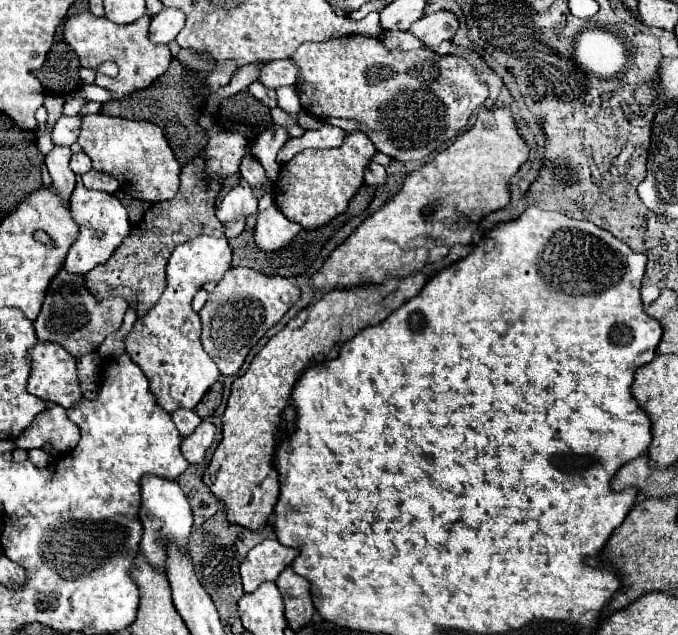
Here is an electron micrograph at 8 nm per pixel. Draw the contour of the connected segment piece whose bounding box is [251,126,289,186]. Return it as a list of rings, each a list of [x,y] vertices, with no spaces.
[[[271,126],[269,132],[265,130],[257,140],[251,144],[251,154],[263,164],[269,184],[273,186],[279,178],[279,164],[275,160],[277,152],[283,148],[283,144],[289,140],[287,126]]]

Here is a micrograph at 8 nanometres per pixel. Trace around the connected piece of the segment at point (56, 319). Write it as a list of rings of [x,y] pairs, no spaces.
[[[61,268],[47,290],[39,318],[35,320],[35,332],[41,342],[53,342],[63,346],[75,358],[95,352],[107,334],[117,332],[127,312],[127,300],[123,296],[109,296],[109,300],[97,300],[85,284],[83,274],[71,274]]]

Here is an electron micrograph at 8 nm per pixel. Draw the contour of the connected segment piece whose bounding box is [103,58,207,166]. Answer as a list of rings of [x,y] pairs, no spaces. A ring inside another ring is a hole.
[[[171,60],[167,72],[163,72],[151,86],[133,92],[121,100],[111,100],[103,104],[105,114],[133,118],[133,120],[149,120],[163,128],[165,138],[181,166],[191,162],[207,144],[207,134],[199,126],[199,116],[203,114],[205,100],[203,100],[203,80],[207,72],[195,72],[189,68],[181,68],[179,60]]]

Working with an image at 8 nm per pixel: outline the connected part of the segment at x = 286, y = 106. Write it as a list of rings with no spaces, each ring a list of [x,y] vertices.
[[[279,86],[277,88],[277,104],[279,104],[281,110],[285,110],[289,114],[289,118],[293,122],[297,122],[297,116],[303,110],[303,106],[299,102],[295,86]]]

